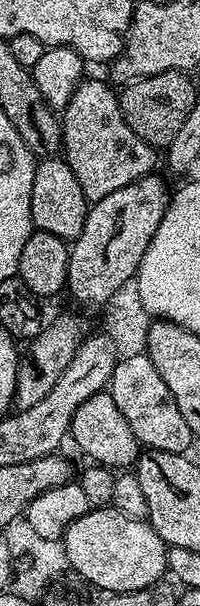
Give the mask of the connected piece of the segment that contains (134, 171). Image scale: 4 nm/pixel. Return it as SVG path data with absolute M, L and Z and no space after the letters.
M86 77L78 84L60 120L63 157L71 172L75 172L75 180L79 180L79 188L83 188L83 196L90 203L154 173L156 166L153 165L159 162L158 151L131 132L121 114L120 97L115 90L113 94L107 83Z

